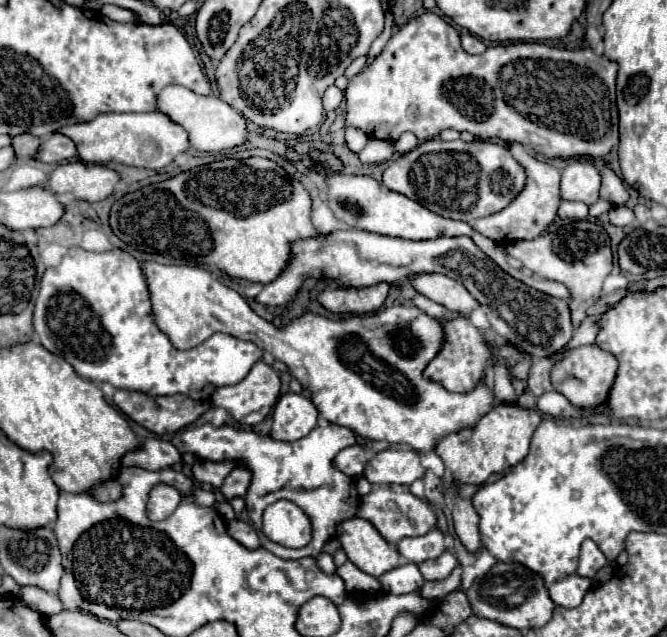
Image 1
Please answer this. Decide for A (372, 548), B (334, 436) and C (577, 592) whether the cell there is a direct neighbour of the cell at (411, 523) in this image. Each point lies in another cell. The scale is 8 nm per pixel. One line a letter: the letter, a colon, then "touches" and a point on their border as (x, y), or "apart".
A: touches (376, 529)
B: touches (357, 506)
C: apart

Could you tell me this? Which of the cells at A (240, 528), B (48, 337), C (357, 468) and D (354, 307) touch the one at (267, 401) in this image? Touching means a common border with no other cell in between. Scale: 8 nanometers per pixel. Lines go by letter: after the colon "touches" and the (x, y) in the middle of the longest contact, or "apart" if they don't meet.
A: apart
B: touches (234, 383)
C: apart
D: apart

